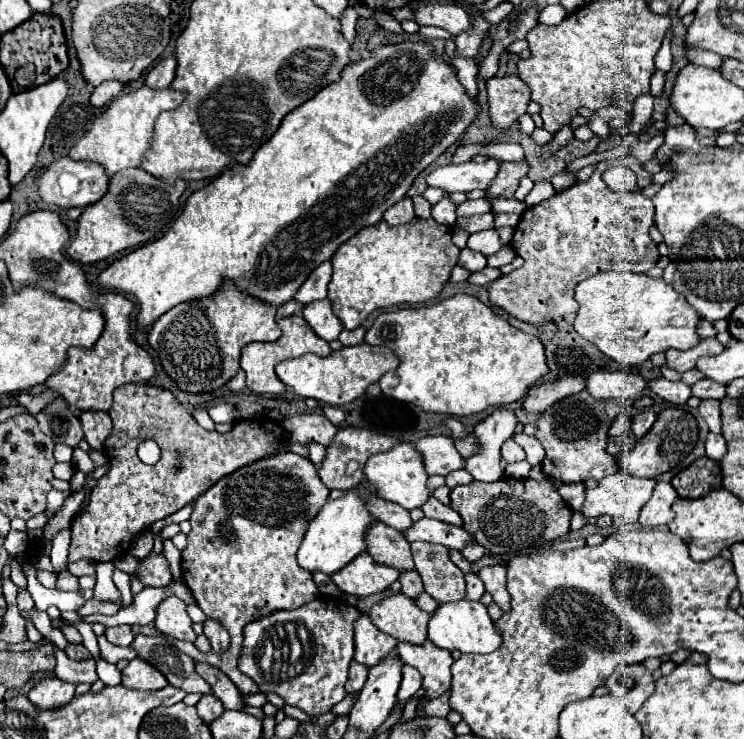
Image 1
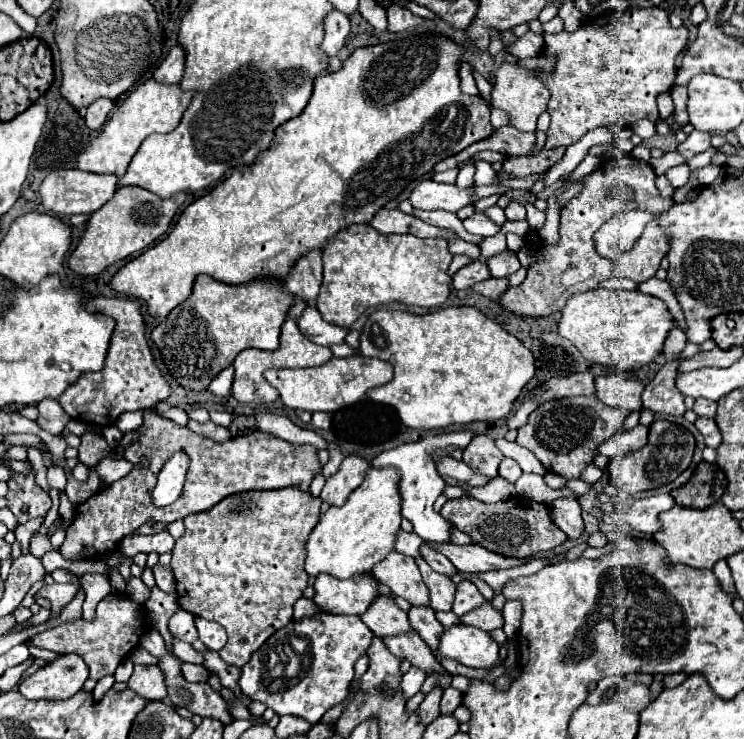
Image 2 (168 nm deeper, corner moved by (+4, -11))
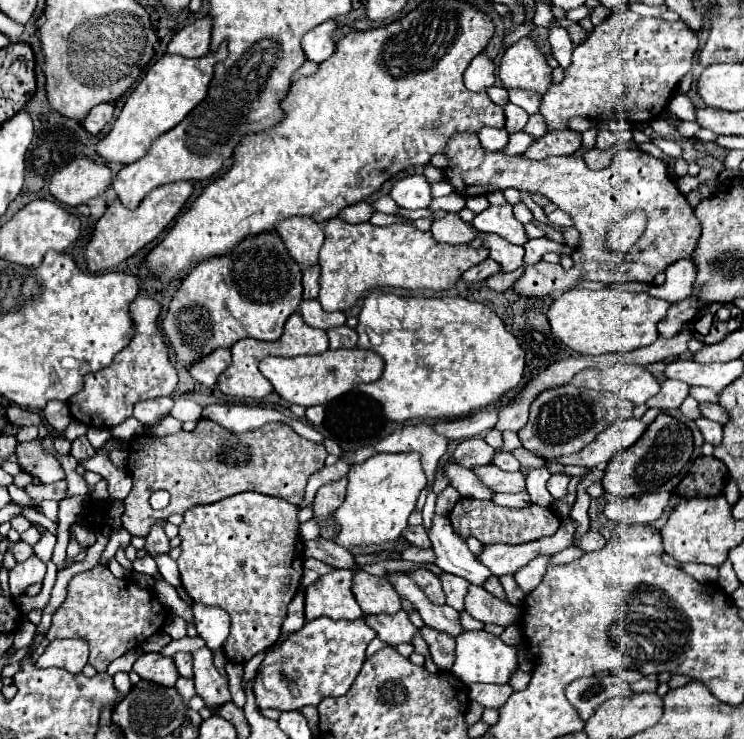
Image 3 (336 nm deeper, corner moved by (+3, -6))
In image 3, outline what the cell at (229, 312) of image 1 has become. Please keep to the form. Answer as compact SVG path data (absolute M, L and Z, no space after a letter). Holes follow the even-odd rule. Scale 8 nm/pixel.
M265 231L243 239L229 253L209 257L191 269L163 319L163 335L185 367L187 363L195 363L199 355L207 355L215 347L231 347L245 337L277 341L289 315L297 311L303 299L301 293L299 265L289 255L277 231Z

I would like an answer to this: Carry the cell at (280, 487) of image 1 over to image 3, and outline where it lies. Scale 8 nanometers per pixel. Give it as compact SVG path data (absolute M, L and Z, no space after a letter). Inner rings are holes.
M251 491L233 495L231 499L221 499L219 503L199 505L185 513L185 521L179 527L183 553L177 559L181 585L193 601L223 607L231 615L231 633L223 643L225 657L231 663L245 663L279 639L287 605L297 593L303 575L303 543L297 535L297 513L299 509L285 499L271 499Z

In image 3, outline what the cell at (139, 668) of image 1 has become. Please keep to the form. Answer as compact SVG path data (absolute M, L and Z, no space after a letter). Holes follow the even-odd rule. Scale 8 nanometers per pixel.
M143 653L135 663L133 663L133 671L147 681L165 685L165 687L173 687L175 681L179 679L179 671L173 663L171 657L165 657L161 653Z

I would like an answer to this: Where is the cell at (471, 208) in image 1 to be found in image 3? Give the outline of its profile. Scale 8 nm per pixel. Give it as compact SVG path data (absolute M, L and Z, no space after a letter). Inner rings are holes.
M499 205L499 207L487 207L473 219L473 227L481 233L495 233L505 237L507 241L515 245L525 245L529 241L523 223L519 223L513 215L511 205Z

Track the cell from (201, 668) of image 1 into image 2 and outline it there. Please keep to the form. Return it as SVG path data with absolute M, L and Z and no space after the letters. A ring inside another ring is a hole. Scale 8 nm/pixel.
M182 664L182 674L188 682L208 682L210 672L202 664Z

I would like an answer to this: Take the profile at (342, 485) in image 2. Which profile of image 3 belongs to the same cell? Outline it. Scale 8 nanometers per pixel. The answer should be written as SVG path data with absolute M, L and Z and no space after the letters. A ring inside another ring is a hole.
M343 477L339 481L335 481L335 483L323 485L317 491L317 497L313 501L313 517L315 517L315 521L321 527L319 537L323 537L323 539L335 537L335 533L339 529L335 523L329 525L327 517L331 517L339 509L339 505L343 505L343 501L345 501L345 489L347 489L347 479Z

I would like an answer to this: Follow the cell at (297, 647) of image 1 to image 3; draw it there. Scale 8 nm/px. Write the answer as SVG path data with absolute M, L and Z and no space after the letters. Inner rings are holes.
M319 617L305 623L287 641L267 651L255 679L257 707L295 711L305 705L319 705L325 697L345 695L363 667L365 649L371 639L375 639L375 631L363 619L333 621Z

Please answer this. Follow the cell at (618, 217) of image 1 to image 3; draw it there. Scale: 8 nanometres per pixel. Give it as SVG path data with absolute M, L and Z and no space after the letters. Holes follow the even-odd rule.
M477 133L453 135L447 141L447 147L445 147L443 155L449 159L449 165L443 169L443 175L445 175L445 181L453 185L457 195L463 195L463 197L487 195L491 191L505 191L509 187L529 191L529 193L539 193L539 195L551 199L553 203L557 203L559 209L569 213L575 221L575 229L581 233L581 245L577 247L577 251L573 255L575 265L569 271L565 271L561 265L551 265L547 261L539 261L533 267L527 265L523 277L515 283L515 291L519 295L527 295L527 297L559 295L559 293L565 293L569 289L577 287L579 281L601 281L601 283L641 281L641 283L653 283L657 273L663 273L671 263L689 257L697 247L697 241L701 237L701 223L693 215L685 195L677 189L677 185L675 185L673 177L669 175L669 169L663 161L655 159L649 153L643 153L641 149L625 149L625 151L619 151L613 157L613 163L607 169L591 171L583 161L583 153L585 153L585 147L581 147L573 155L547 157L543 161L533 161L533 159L527 159L525 155L505 155L503 151L485 151L479 143ZM629 209L641 209L647 215L647 225L645 225L645 231L643 231L641 239L637 239L637 243L627 251L605 249L607 229L615 221L621 221L629 213Z

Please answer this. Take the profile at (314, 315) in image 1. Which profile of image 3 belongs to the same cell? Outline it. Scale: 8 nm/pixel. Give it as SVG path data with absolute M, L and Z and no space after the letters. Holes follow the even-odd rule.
M303 299L301 305L299 305L299 313L301 317L311 325L311 327L317 327L317 329L331 329L331 327L341 327L345 325L345 313L343 311L333 311L333 313L327 313L323 311L323 307L317 303L317 301L307 301Z

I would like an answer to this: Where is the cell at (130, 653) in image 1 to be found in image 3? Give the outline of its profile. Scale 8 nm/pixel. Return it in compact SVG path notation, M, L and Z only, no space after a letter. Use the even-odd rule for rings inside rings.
M183 637L179 641L171 641L161 653L167 655L167 657L173 657L177 651L191 651L193 653L193 651L197 651L201 647L205 647L205 643L203 643L201 637Z

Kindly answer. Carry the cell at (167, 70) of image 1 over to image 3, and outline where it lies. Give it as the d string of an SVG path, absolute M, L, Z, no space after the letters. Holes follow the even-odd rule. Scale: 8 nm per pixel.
M205 15L197 19L195 23L183 27L169 43L167 51L169 53L179 53L185 57L203 57L209 51L211 43L211 17Z

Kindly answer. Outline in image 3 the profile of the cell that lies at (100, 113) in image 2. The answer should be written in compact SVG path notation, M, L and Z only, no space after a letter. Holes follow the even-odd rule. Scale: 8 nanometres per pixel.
M103 103L103 105L97 105L91 109L91 113L87 115L87 119L83 121L83 127L91 133L91 135L97 135L111 119L113 119L113 103Z

